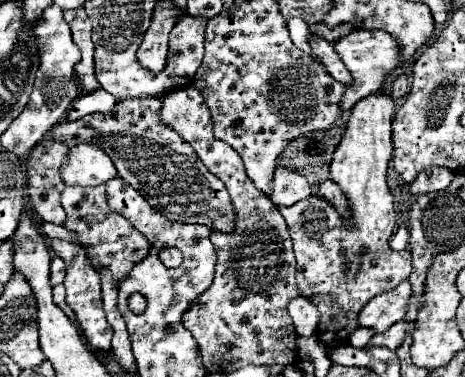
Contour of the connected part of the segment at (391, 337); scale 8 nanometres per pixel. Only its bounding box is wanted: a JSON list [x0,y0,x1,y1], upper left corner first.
[367,321,415,351]

